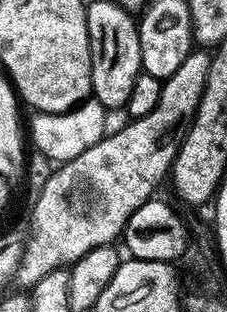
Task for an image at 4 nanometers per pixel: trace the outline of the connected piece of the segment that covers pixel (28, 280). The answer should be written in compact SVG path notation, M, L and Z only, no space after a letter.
M190 51L188 58L180 62L180 67L167 80L162 81L160 102L156 110L152 110L152 114L131 119L126 122L130 124L116 129L115 132L113 129L103 136L100 142L88 146L84 154L59 163L55 167L58 169L41 181L43 189L32 204L34 213L30 216L30 237L29 234L25 237L25 248L16 273L16 284L18 282L22 287L19 289L33 289L34 285L40 282L40 278L52 274L57 268L69 269L71 264L84 258L88 250L96 250L105 244L113 245L121 237L128 218L132 218L134 211L157 193L154 191L157 190L158 183L165 176L167 179L171 175L176 154L188 134L190 123L194 121L194 115L200 106L200 98L204 94L210 58L209 51Z

